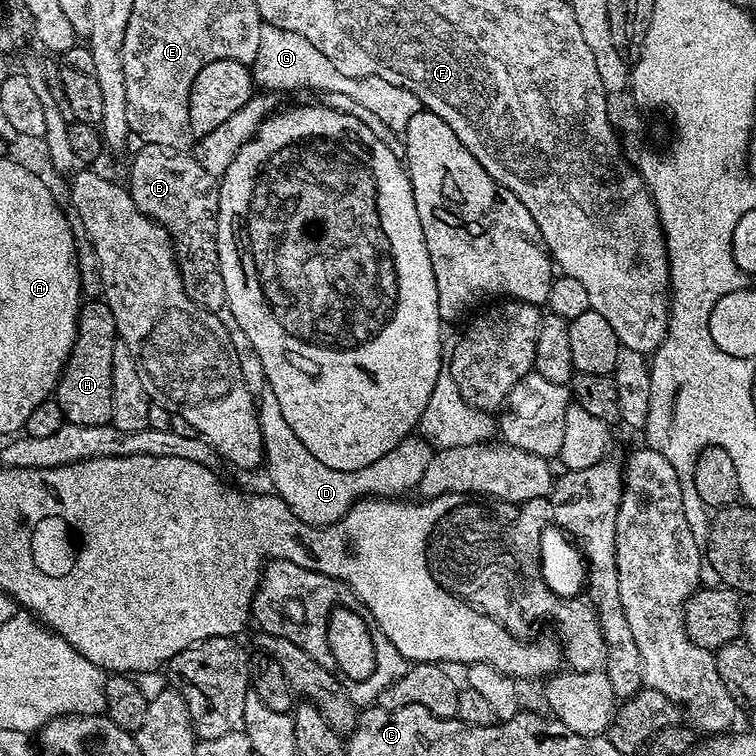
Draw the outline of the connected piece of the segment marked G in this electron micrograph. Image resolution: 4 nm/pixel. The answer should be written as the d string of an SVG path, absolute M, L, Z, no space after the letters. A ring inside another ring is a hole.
M265 24L262 30L262 39L258 42L258 58L250 65L250 71L255 87L272 94L292 92L295 88L313 88L316 92L333 92L336 96L345 96L358 107L365 108L373 116L373 121L381 120L396 134L403 134L406 126L410 126L410 118L414 118L414 114L422 110L420 99L410 90L394 86L394 82L350 78L340 73L334 62L330 62L330 58L326 58L326 54L322 54L322 50L314 46L314 42L306 42L302 34L294 34L273 24Z

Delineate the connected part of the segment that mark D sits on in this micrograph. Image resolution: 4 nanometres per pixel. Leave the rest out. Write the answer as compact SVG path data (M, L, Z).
M265 387L264 391L258 396L258 411L260 413L260 429L262 430L262 438L264 439L264 459L266 461L266 469L268 468L268 476L272 479L275 495L280 496L286 502L286 506L290 506L290 510L302 522L313 524L315 528L325 528L328 524L335 524L344 517L347 512L359 500L365 498L400 498L411 490L419 489L422 482L422 474L426 474L426 466L430 466L434 455L434 448L427 440L419 435L413 434L405 438L402 443L394 450L390 450L390 454L382 454L382 458L378 458L378 462L370 462L370 466L362 466L362 470L330 470L330 466L322 466L322 462L318 462L318 458L314 458L314 454L310 454L310 450L306 450L306 446L302 446L302 442L298 438L298 434L294 434L294 430L290 430L290 422L286 422L286 418L282 418L282 406L278 406L278 398L274 398L274 390Z

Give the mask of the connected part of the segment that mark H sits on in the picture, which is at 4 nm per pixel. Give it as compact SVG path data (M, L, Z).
M92 298L80 309L80 317L76 319L76 341L68 361L60 375L60 381L56 383L54 399L62 410L65 421L69 424L81 424L82 426L98 426L109 423L112 419L112 367L114 366L114 346L118 337L116 335L116 323L110 306L103 299Z

